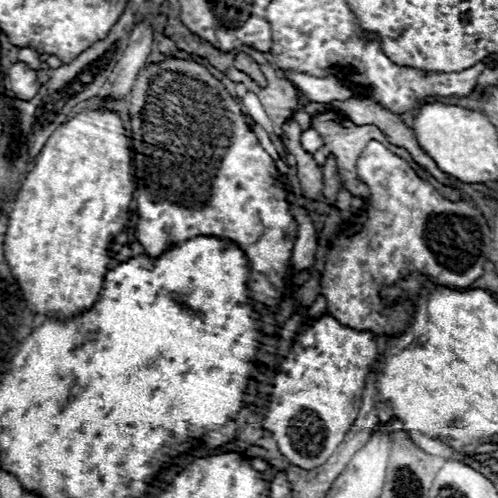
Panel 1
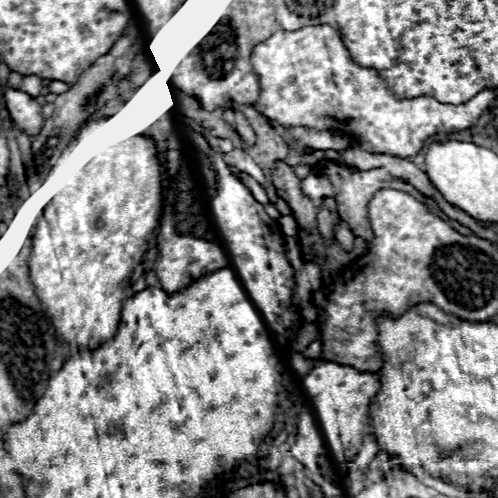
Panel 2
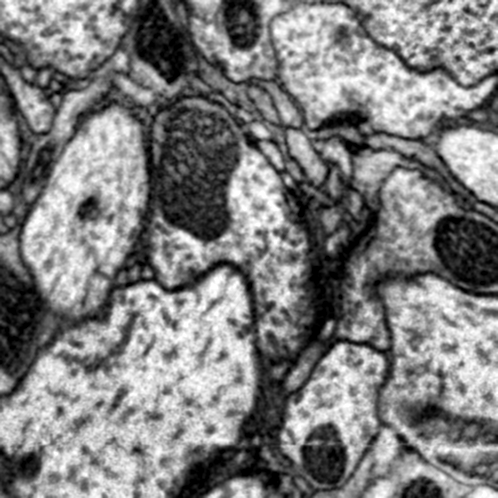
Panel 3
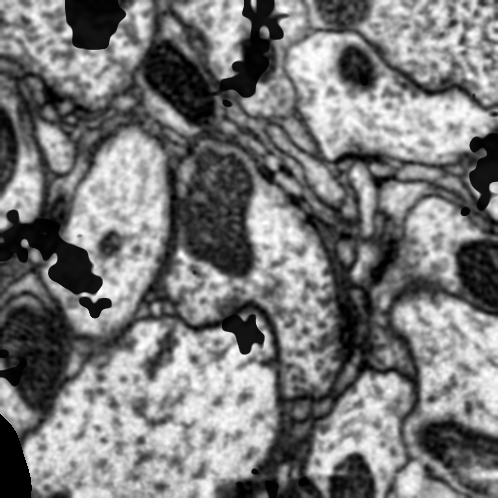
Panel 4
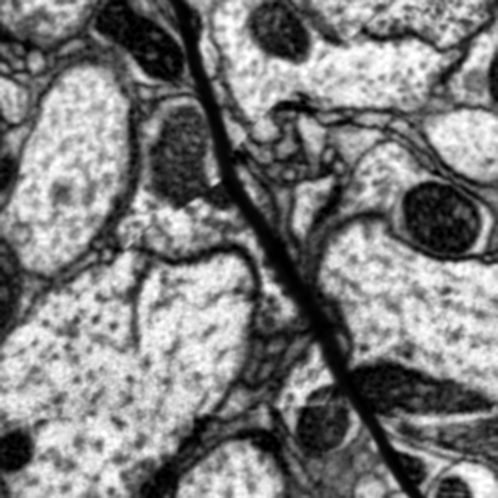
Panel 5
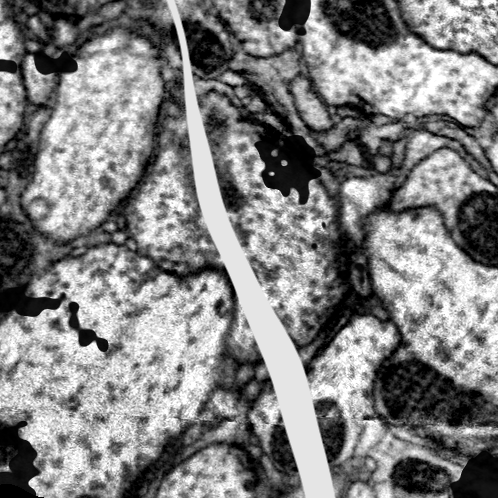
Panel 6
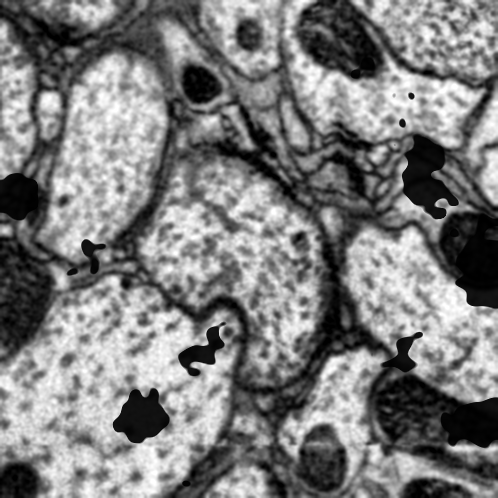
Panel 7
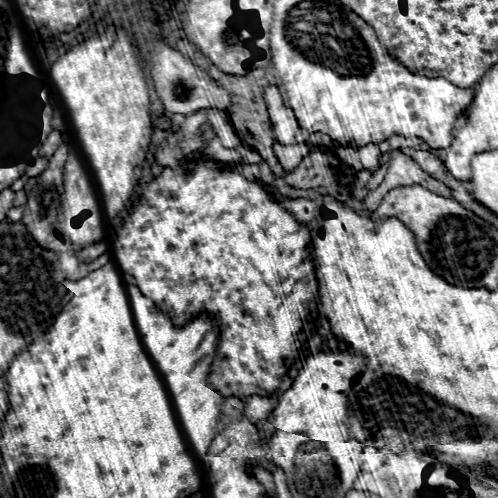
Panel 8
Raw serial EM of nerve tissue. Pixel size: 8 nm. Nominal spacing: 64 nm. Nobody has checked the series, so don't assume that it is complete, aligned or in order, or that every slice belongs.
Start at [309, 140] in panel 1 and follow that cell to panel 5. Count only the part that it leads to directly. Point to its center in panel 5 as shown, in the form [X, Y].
[312, 135]

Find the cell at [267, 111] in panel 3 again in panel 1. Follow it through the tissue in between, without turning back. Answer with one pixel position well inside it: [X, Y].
[247, 65]

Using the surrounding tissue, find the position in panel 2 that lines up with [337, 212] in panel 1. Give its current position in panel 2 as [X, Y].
[339, 257]

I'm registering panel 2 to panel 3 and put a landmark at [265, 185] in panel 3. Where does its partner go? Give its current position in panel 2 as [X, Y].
[244, 212]

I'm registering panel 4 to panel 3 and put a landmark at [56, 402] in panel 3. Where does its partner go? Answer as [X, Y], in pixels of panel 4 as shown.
[84, 440]

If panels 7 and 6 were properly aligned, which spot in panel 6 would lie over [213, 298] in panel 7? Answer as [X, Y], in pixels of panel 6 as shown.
[202, 271]

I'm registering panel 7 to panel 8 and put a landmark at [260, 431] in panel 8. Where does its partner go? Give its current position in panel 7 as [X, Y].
[269, 419]

